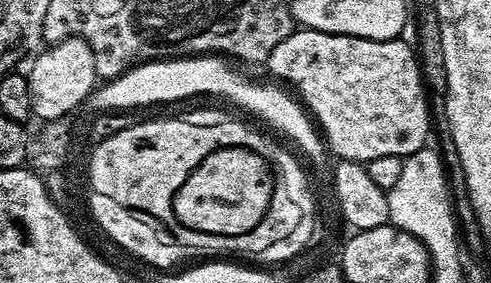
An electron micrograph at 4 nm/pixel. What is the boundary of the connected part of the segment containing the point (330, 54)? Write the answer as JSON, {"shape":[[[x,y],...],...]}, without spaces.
{"shape":[[[297,29],[275,45],[267,67],[279,78],[290,79],[297,86],[296,94],[323,132],[328,150],[332,154],[334,151],[338,160],[366,164],[375,157],[408,157],[426,146],[425,138],[429,131],[431,135],[431,123],[429,127],[429,107],[425,104],[426,88],[423,86],[421,64],[414,48],[410,44],[408,47],[403,40],[401,37],[360,39],[354,35]]]}

